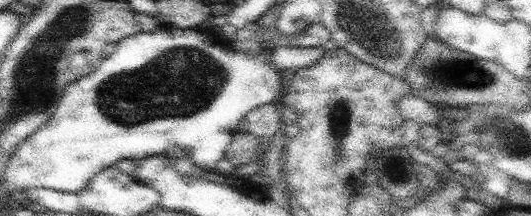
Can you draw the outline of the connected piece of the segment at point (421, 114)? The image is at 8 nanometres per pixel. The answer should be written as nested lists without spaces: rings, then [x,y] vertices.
[[[407,94],[405,97],[396,101],[399,113],[413,121],[416,121],[420,126],[427,123],[432,126],[437,126],[438,121],[444,118],[444,113],[440,107],[432,101],[426,101],[423,94],[416,96],[415,94]]]

